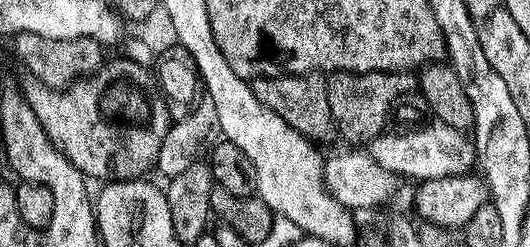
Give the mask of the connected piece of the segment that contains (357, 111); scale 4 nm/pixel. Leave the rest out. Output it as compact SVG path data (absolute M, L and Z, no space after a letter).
M376 70L373 73L343 73L334 71L327 78L327 98L335 124L336 133L345 139L348 145L355 146L362 142L367 144L376 137L375 122L384 121L393 100L407 93L414 93L418 87L418 79L408 71Z

